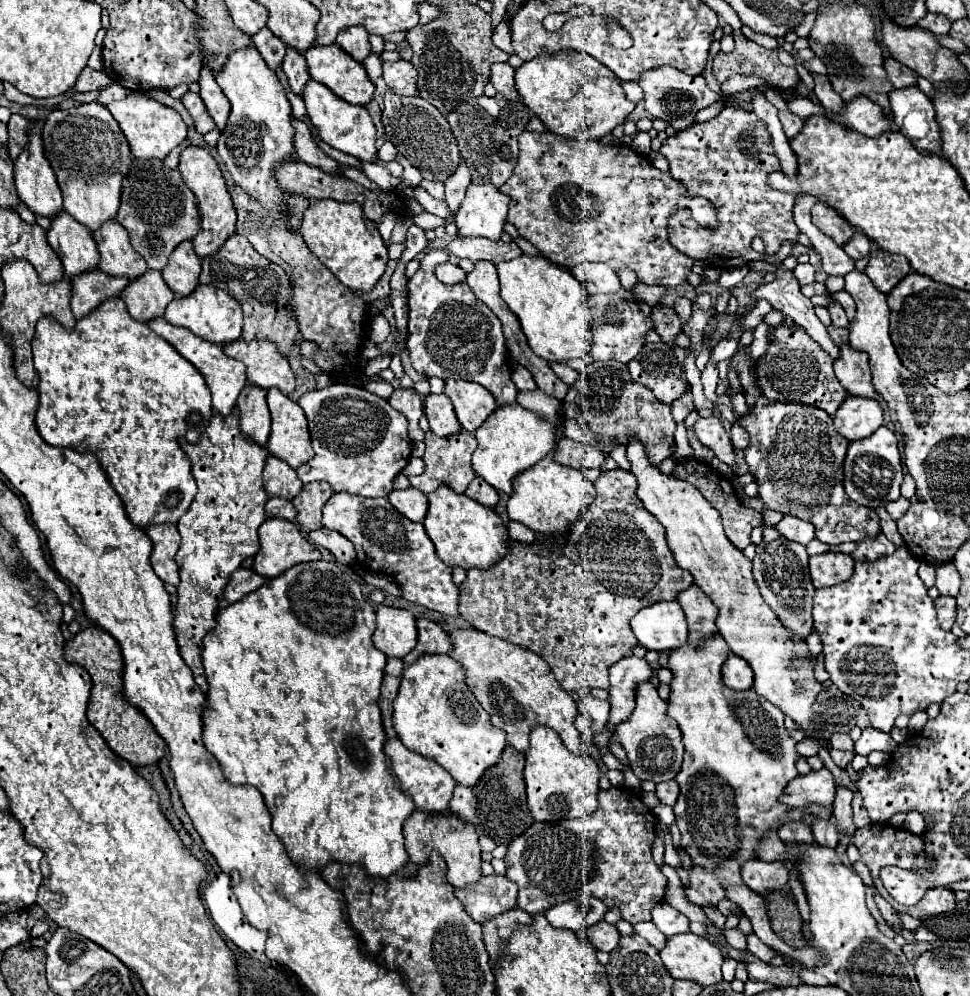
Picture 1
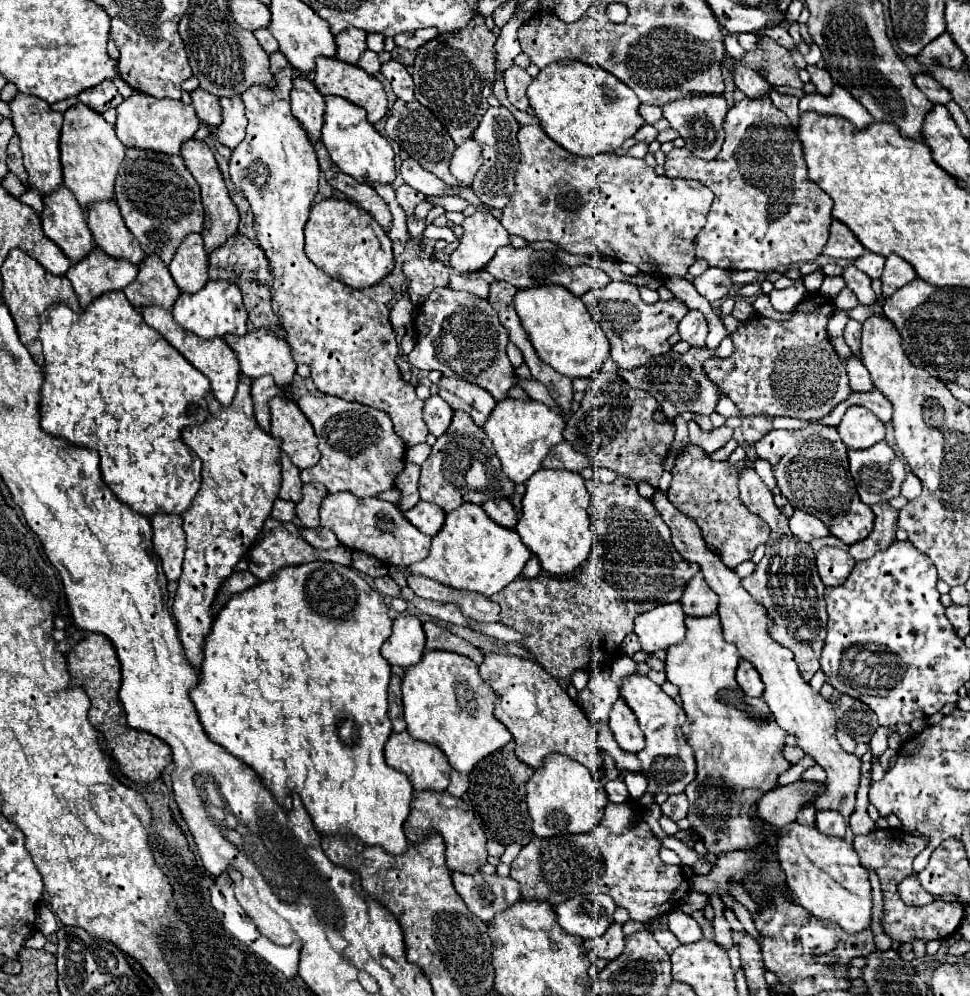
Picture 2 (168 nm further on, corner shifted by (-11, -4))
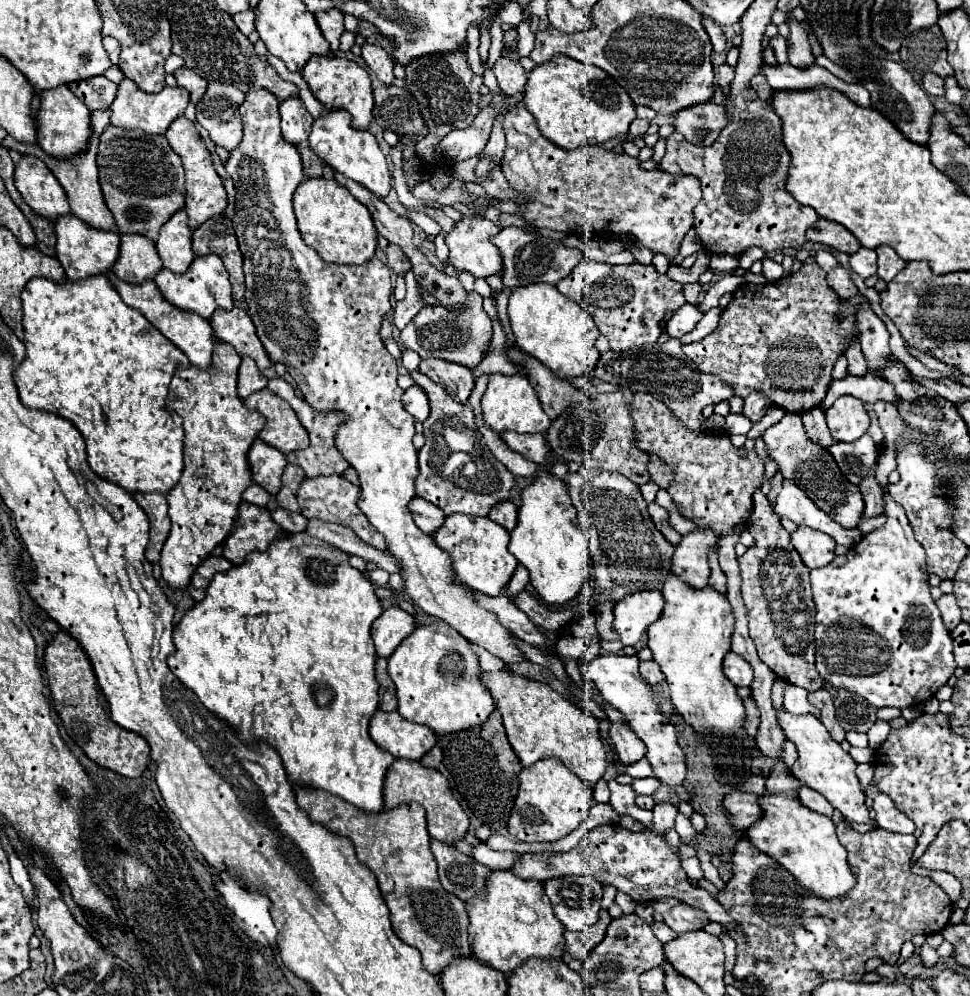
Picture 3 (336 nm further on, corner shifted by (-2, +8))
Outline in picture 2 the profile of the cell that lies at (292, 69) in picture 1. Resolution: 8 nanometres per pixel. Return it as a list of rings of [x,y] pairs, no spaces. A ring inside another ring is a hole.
[[[298,74],[294,78],[292,90],[292,114],[300,120],[310,140],[320,138],[322,116],[324,116],[324,98],[318,88],[308,80],[306,74]]]

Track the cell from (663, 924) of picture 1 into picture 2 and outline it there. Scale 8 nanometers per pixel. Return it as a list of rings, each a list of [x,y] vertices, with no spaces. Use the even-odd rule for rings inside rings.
[[[674,908],[666,914],[668,920],[668,930],[682,942],[682,944],[690,944],[690,942],[698,942],[702,938],[702,930],[698,926],[698,922],[684,914],[680,908]]]

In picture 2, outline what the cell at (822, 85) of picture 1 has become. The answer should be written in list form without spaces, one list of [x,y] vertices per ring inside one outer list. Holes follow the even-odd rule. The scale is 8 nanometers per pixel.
[[[808,66],[806,70],[808,70],[808,74],[810,74],[812,82],[816,84],[818,92],[820,92],[820,94],[824,94],[824,96],[828,96],[828,94],[832,92],[832,88],[834,88],[834,82],[832,82],[830,74],[828,74],[826,70],[820,70],[818,66]]]

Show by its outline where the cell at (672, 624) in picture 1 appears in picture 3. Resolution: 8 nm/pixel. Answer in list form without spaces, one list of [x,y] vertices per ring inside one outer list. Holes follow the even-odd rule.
[[[643,590],[643,592],[635,592],[623,600],[619,600],[615,606],[613,606],[613,624],[611,628],[619,634],[623,646],[635,646],[639,642],[639,638],[643,636],[643,632],[649,628],[649,624],[653,624],[659,616],[661,616],[661,610],[663,610],[663,596],[657,592],[657,590]]]

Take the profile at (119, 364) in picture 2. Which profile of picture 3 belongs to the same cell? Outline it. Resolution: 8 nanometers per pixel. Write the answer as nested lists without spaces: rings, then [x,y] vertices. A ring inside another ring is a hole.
[[[105,274],[75,280],[75,282],[65,280],[61,284],[55,280],[49,280],[49,278],[31,278],[25,284],[25,292],[21,294],[21,300],[23,300],[23,322],[21,324],[23,324],[23,332],[25,332],[23,342],[25,342],[27,354],[25,354],[25,360],[13,372],[13,380],[15,380],[15,386],[19,390],[21,402],[27,408],[47,410],[47,412],[53,412],[53,414],[73,422],[75,428],[85,438],[85,448],[87,448],[87,456],[89,456],[87,464],[91,466],[91,470],[97,476],[101,476],[101,478],[105,478],[117,486],[123,486],[127,492],[161,492],[161,494],[167,494],[175,486],[175,482],[179,482],[181,470],[183,470],[183,426],[173,422],[173,412],[167,408],[167,392],[169,392],[169,382],[175,374],[175,368],[179,364],[189,366],[187,356],[171,340],[167,340],[139,310],[127,306]]]

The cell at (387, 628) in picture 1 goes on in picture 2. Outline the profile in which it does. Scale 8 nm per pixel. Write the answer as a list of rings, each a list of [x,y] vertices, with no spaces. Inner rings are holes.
[[[400,614],[394,618],[392,634],[382,646],[382,656],[392,666],[414,666],[420,662],[424,654],[426,636],[422,630],[422,622],[412,614]]]

